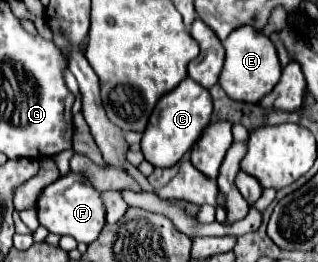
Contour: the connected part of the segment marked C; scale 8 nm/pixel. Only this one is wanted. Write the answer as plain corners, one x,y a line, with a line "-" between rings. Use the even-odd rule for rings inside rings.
186,77
178,87
174,87
170,93
166,93
154,107
148,127
142,137
142,153
146,161
150,161
154,167
172,167
176,165
186,151
194,147
194,143
200,139
202,131
208,127
212,117
212,99
208,89
194,83
194,79

